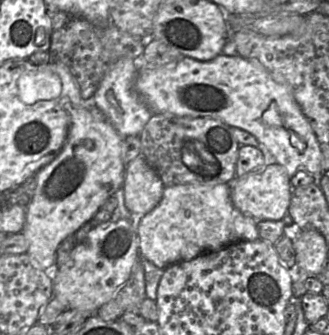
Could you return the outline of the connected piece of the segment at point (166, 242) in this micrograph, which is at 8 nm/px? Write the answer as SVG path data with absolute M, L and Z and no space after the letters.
M228 184L167 186L159 204L139 220L140 258L165 269L236 242L256 241L260 238L257 222L234 206Z

